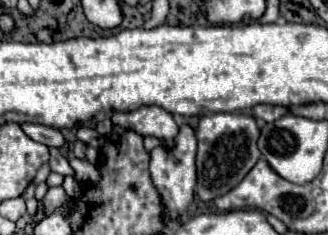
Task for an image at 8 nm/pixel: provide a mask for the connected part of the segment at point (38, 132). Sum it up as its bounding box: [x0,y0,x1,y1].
[21,123,63,147]

